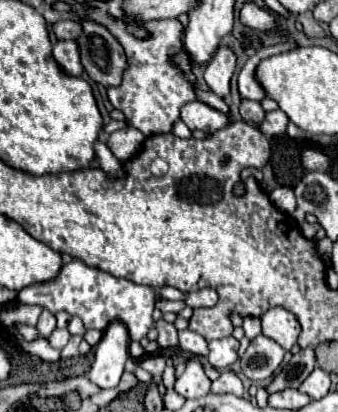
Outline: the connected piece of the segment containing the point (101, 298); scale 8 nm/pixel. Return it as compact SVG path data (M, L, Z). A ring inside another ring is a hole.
M74 259L72 263L60 269L56 279L40 285L30 285L18 291L16 301L24 305L40 305L44 309L50 309L52 313L66 311L70 315L78 315L84 321L86 329L104 331L112 321L120 321L126 325L130 339L140 341L142 337L146 337L148 329L152 327L156 291L148 285L136 285L128 279L112 277L110 273L104 273L96 267L88 267L80 259Z

